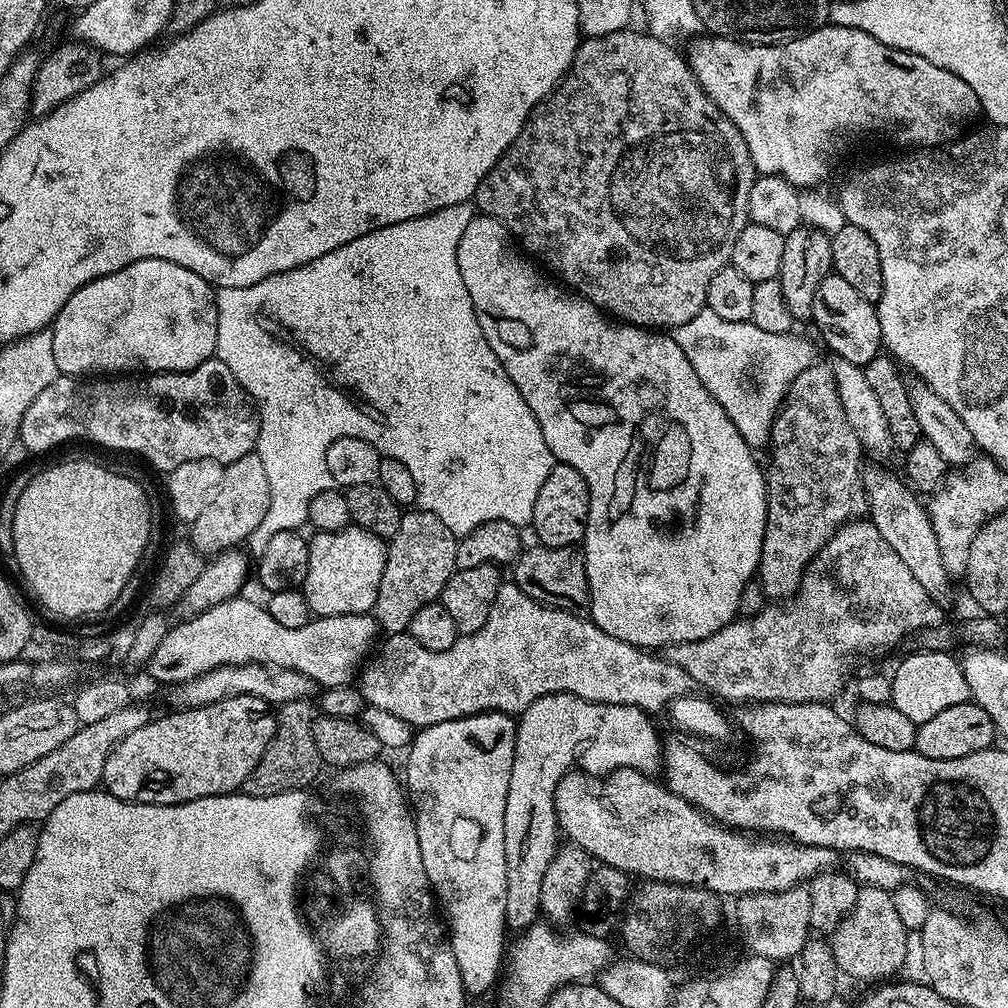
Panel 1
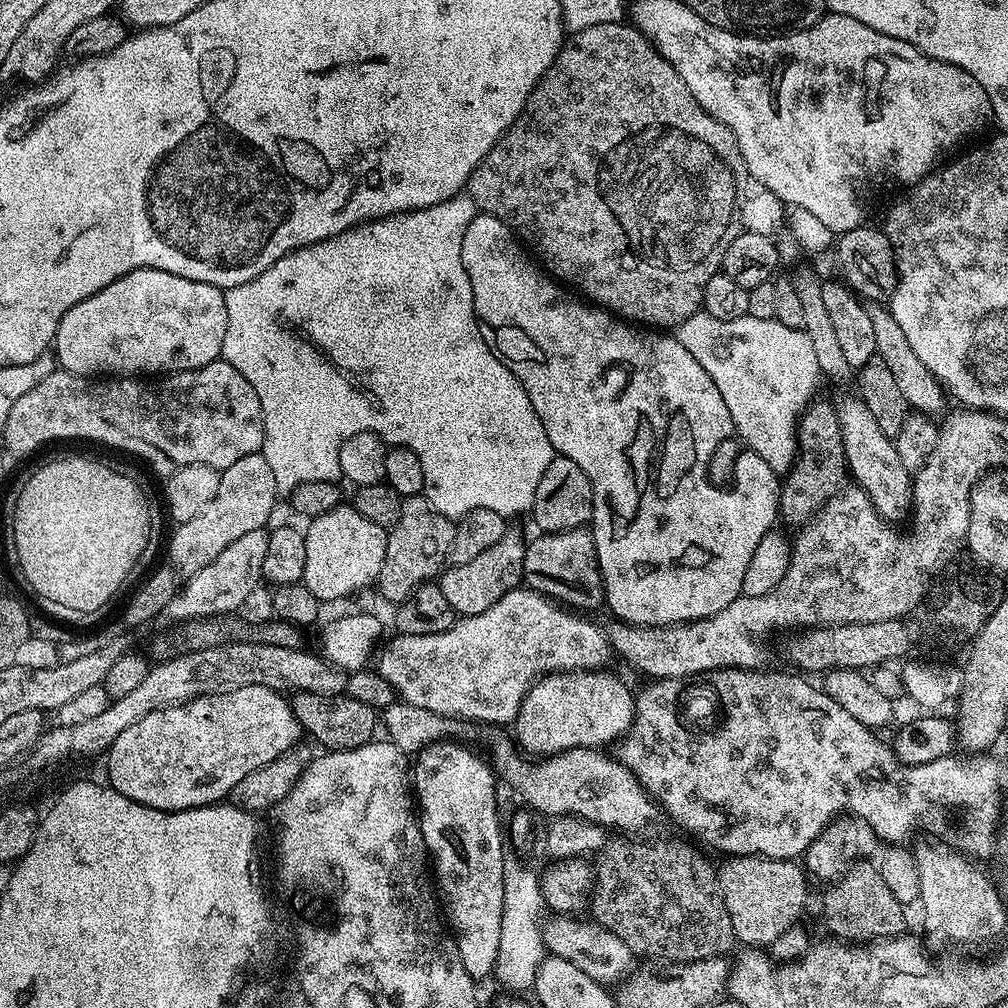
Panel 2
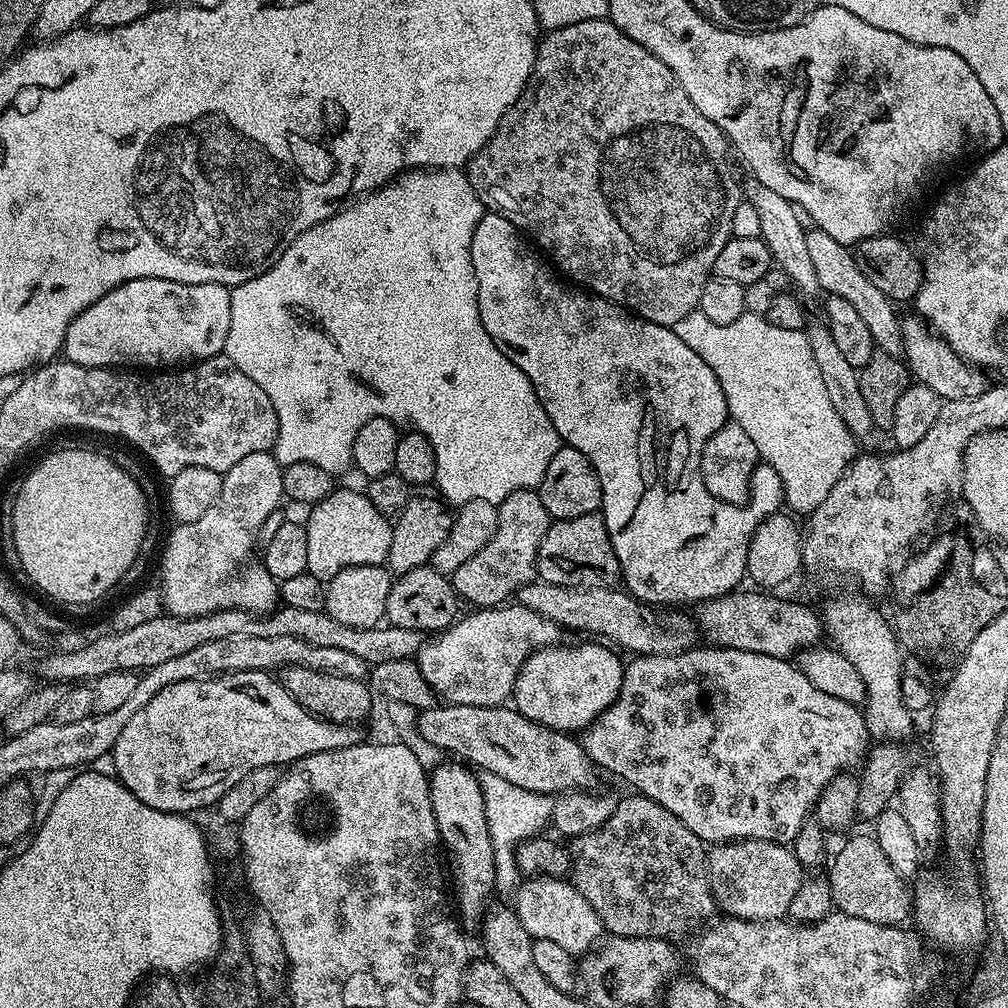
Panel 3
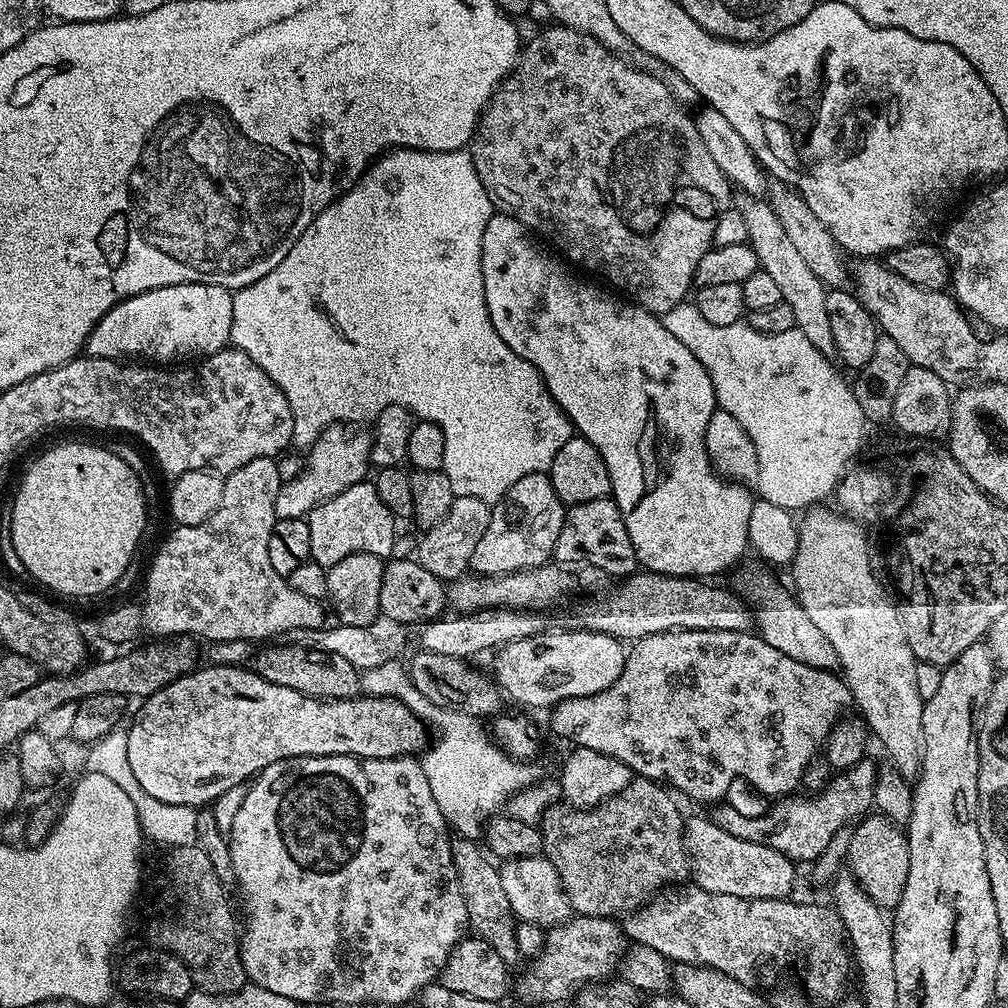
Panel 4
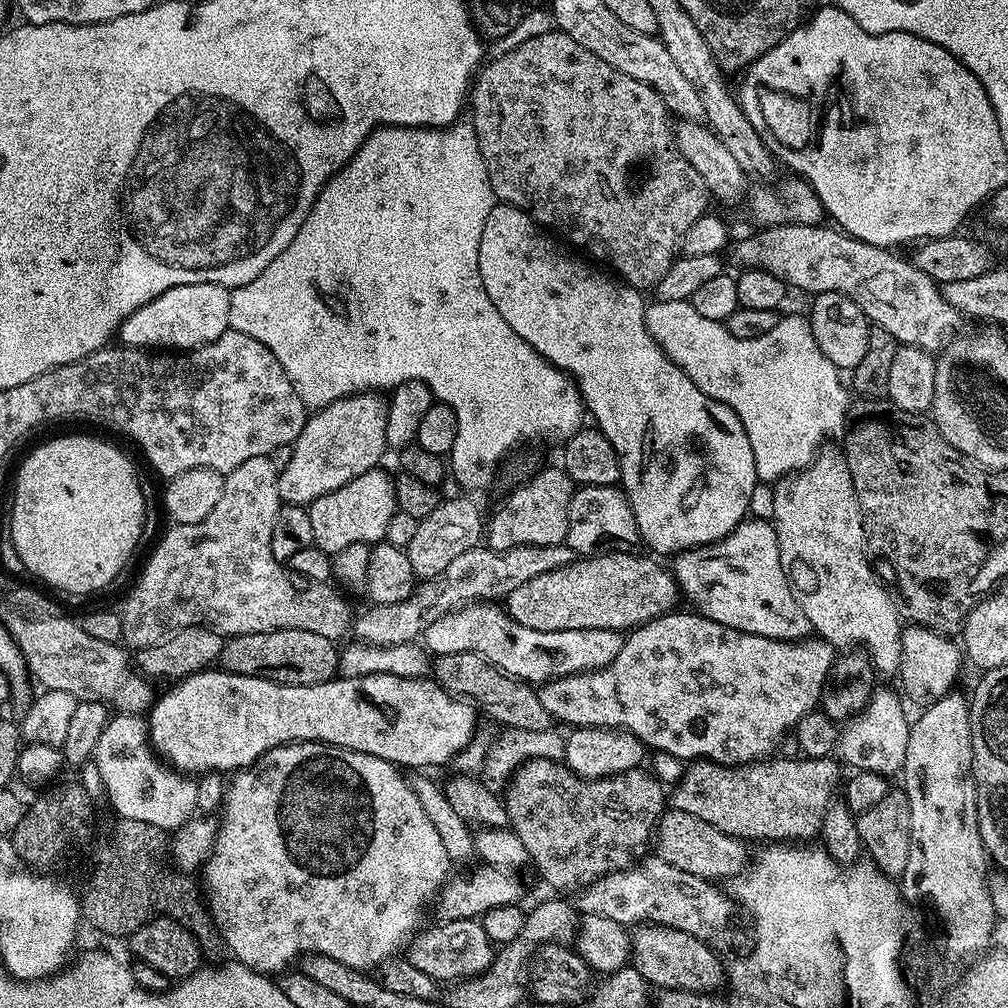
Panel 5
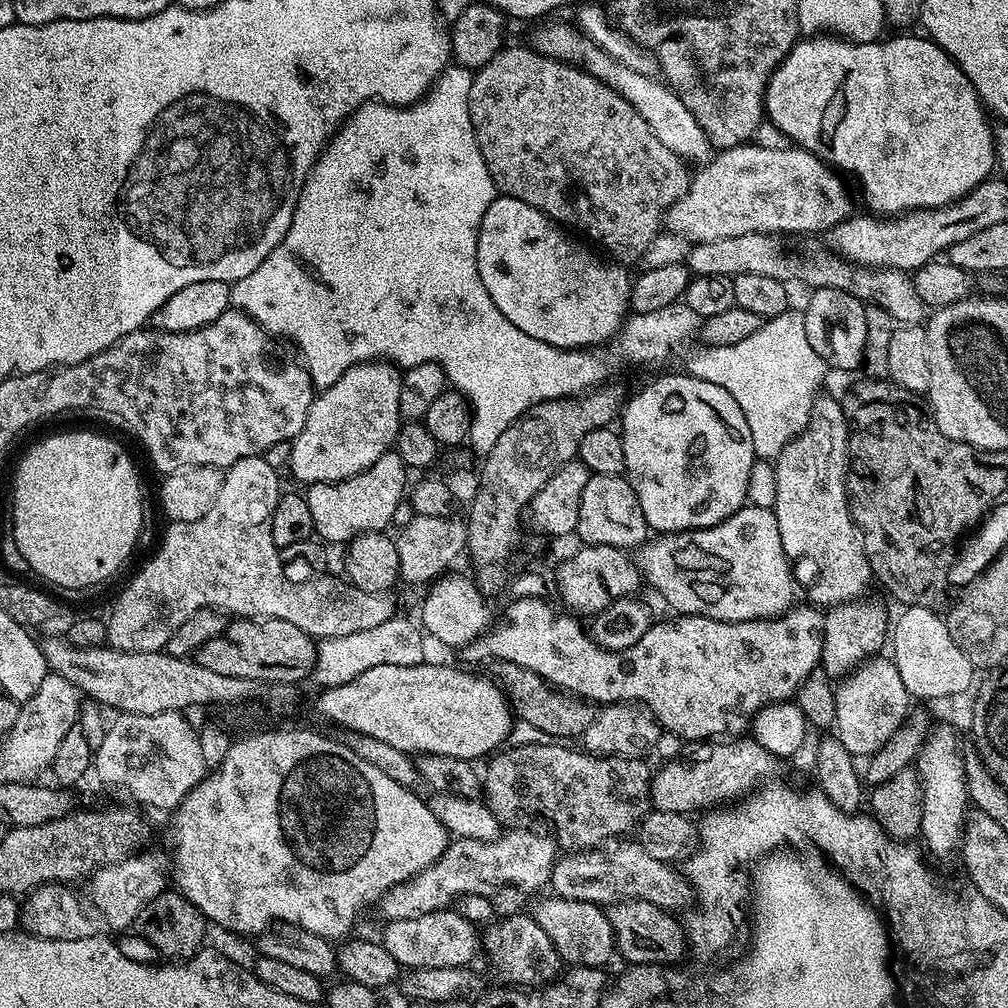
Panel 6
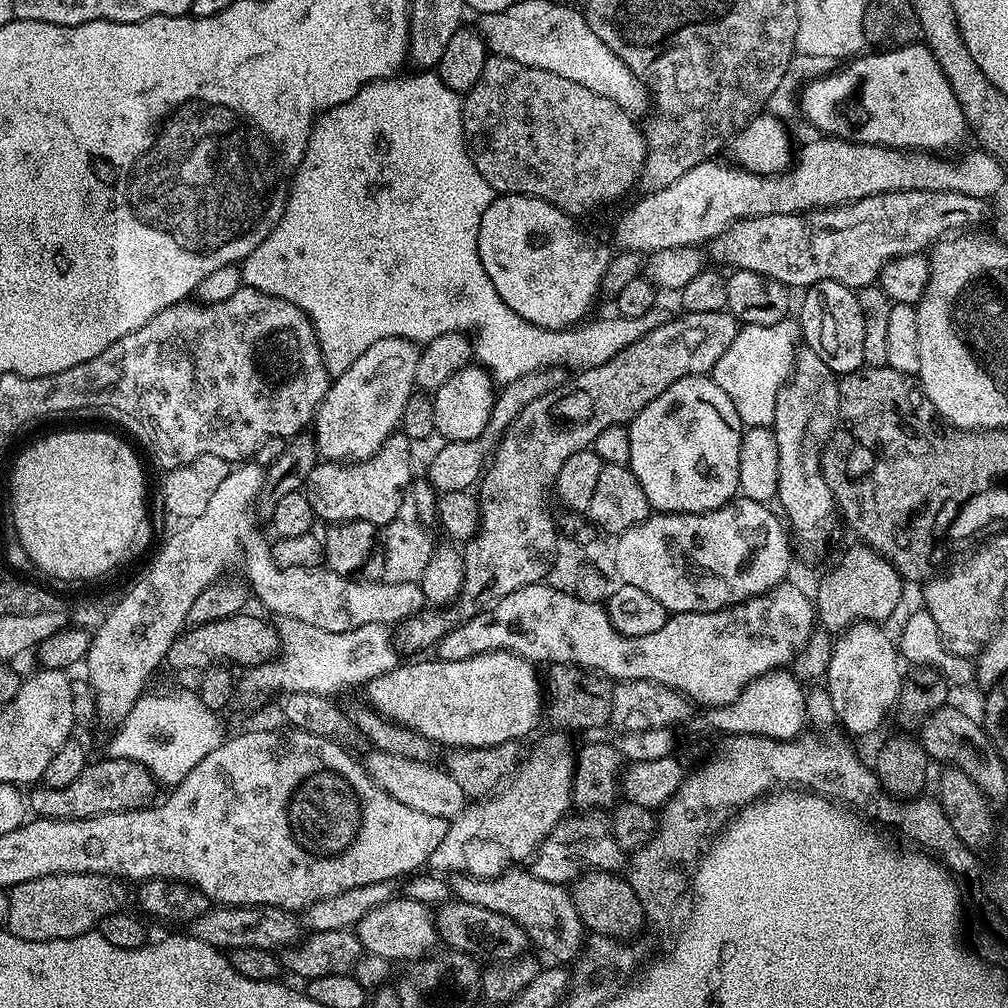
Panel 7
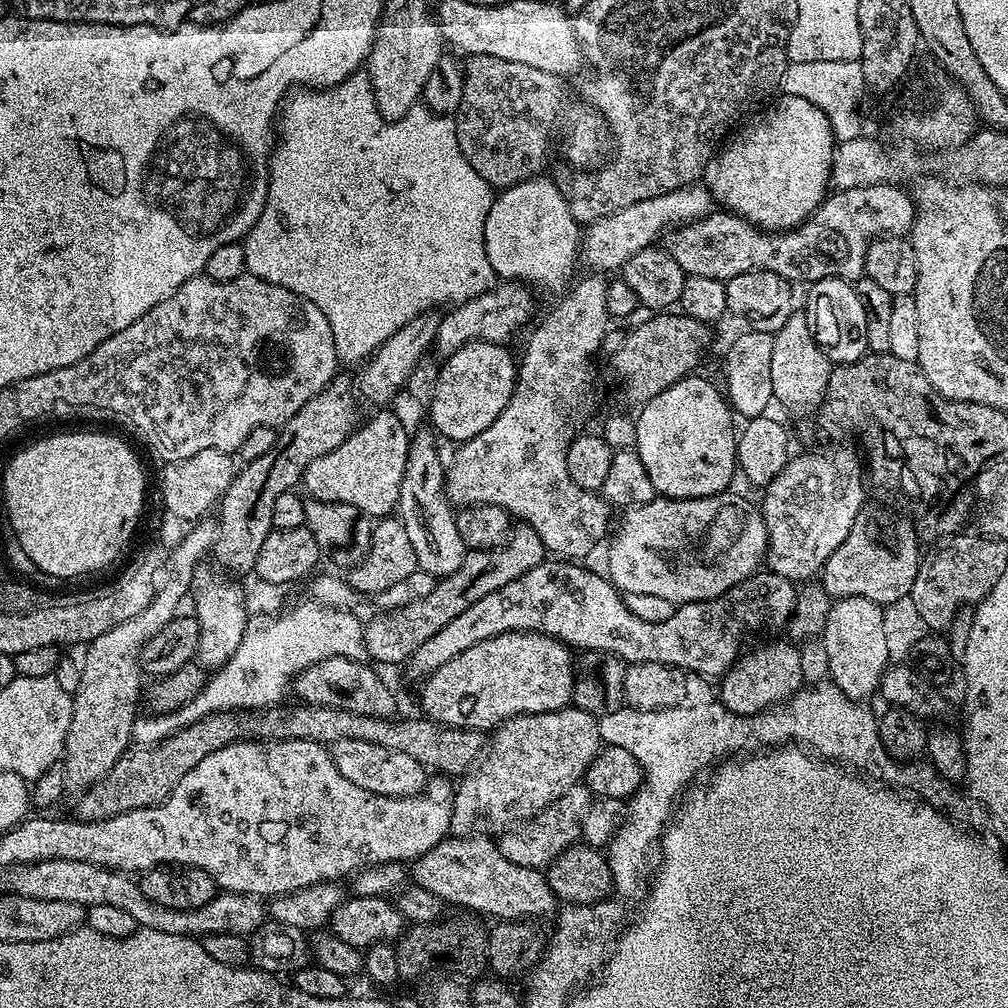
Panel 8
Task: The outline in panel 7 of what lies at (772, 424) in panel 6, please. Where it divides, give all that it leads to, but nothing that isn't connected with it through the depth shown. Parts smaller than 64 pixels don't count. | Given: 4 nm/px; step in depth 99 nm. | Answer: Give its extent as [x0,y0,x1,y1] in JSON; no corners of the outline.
[710,318,801,428]

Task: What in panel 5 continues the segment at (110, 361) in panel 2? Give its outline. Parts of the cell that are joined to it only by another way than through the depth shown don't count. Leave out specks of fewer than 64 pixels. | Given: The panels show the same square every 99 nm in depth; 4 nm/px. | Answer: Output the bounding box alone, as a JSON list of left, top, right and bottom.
[118,284,229,350]

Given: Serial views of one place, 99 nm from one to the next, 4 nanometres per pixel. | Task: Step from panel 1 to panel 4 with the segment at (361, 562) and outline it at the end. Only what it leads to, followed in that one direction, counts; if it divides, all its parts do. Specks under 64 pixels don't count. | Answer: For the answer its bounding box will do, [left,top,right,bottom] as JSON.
[306,482,397,569]

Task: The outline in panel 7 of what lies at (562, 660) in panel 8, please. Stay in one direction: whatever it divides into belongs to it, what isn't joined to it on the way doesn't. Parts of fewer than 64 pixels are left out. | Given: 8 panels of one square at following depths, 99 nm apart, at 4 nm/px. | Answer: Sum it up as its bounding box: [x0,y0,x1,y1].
[366,652,546,750]

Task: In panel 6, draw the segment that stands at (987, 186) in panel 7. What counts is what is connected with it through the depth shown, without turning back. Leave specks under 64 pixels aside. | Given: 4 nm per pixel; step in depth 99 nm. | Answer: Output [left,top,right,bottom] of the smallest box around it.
[666,142,854,242]

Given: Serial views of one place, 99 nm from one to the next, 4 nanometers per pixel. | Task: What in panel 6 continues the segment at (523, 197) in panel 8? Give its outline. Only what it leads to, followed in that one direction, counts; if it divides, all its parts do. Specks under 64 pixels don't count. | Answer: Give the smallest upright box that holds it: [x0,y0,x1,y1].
[478,194,633,349]

